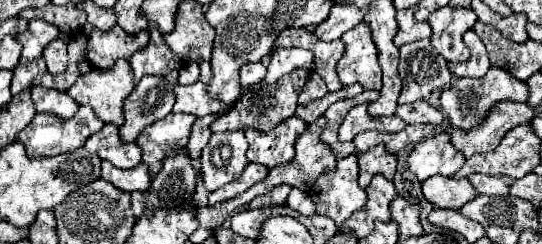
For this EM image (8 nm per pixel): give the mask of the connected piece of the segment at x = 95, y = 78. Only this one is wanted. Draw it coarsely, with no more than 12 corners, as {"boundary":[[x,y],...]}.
{"boundary":[[125,59],[93,69],[67,91],[97,117],[123,125],[121,103],[133,89]]}

